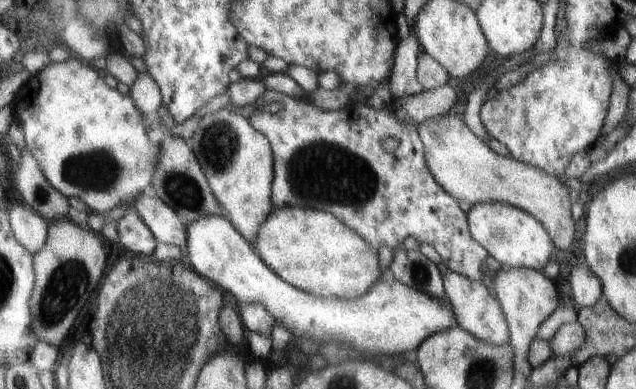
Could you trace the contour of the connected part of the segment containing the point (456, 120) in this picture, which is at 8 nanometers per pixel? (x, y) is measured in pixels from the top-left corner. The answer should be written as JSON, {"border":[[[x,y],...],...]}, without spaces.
{"border":[[[458,116],[436,117],[422,125],[420,131],[431,171],[458,200],[467,200],[472,205],[485,202],[513,204],[541,220],[549,229],[557,248],[570,250],[574,246],[578,236],[573,216],[574,204],[570,200],[570,185],[565,185],[563,179],[513,156],[494,152]]]}

